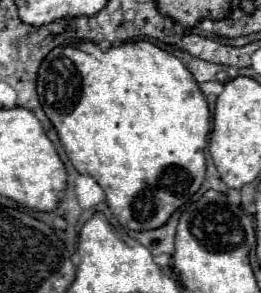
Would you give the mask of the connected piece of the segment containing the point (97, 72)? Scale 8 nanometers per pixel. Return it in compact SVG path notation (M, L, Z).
M83 41L75 47L55 47L55 51L51 51L47 55L47 59L41 63L39 69L39 77L37 77L37 91L39 91L39 99L43 103L43 111L47 113L47 117L51 119L51 123L55 125L59 139L65 147L67 157L71 159L73 167L81 173L81 175L91 175L105 191L107 195L107 205L111 209L111 213L117 217L117 221L131 229L131 231L153 231L163 227L169 217L187 201L191 201L191 197L199 191L203 179L205 179L205 165L203 165L203 153L207 147L207 139L209 139L209 105L205 101L205 95L199 89L199 83L193 79L193 75L187 71L187 67L171 53L159 49L157 45L149 43L149 41L137 41L137 43L123 43L119 47L111 47L107 53L103 53L99 49L99 45L91 43L91 41Z

